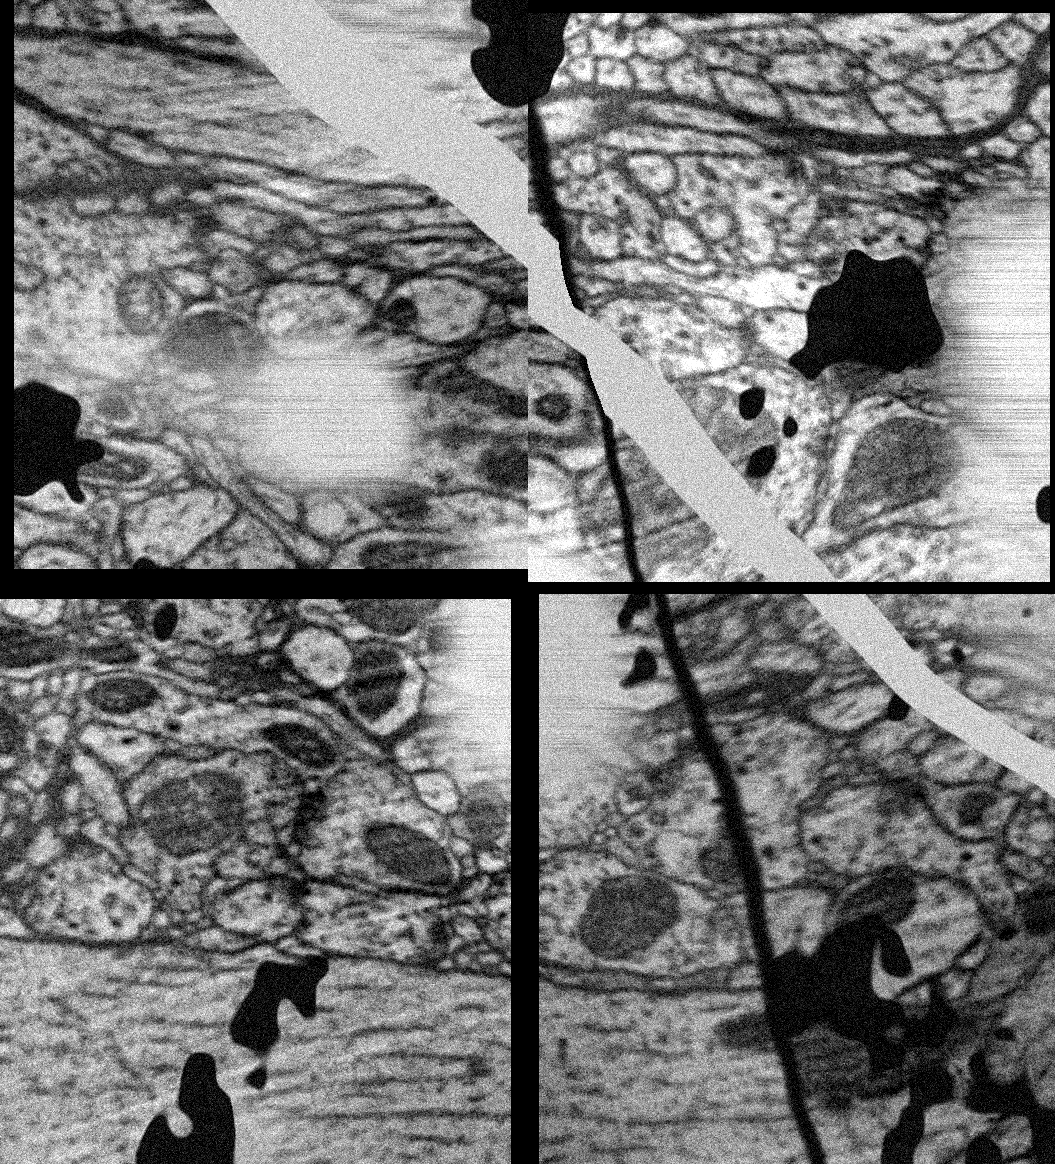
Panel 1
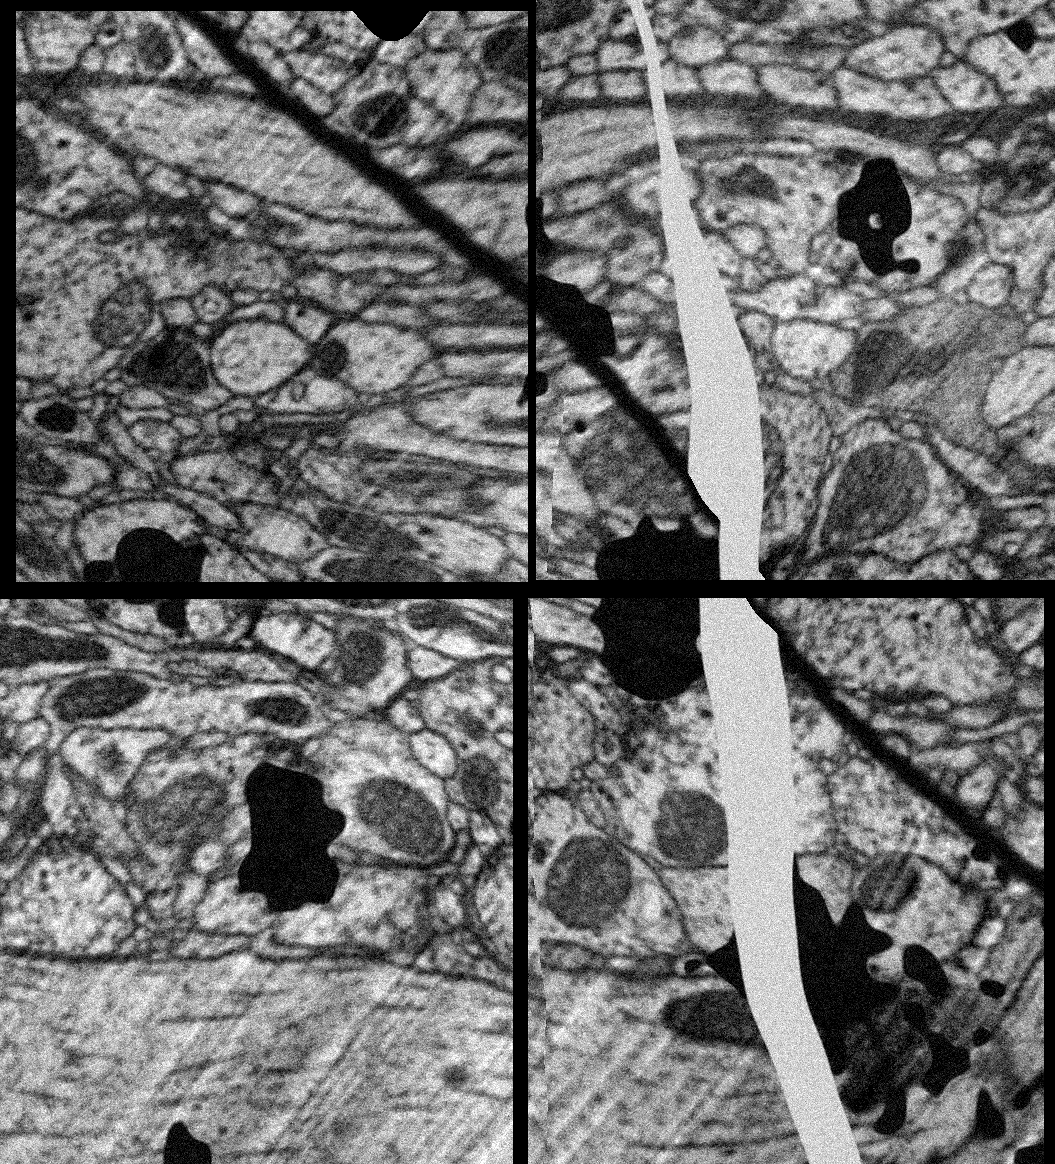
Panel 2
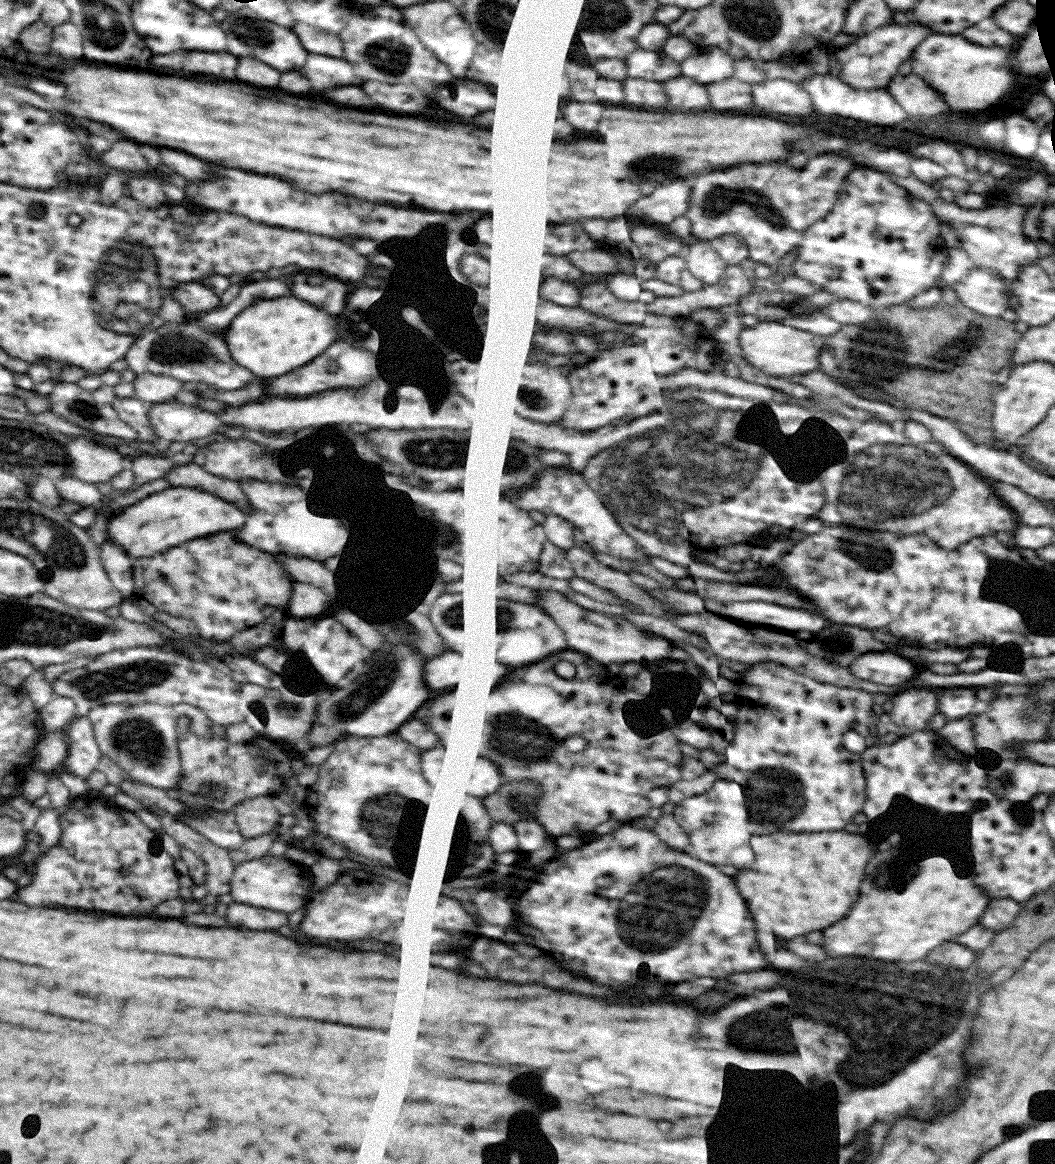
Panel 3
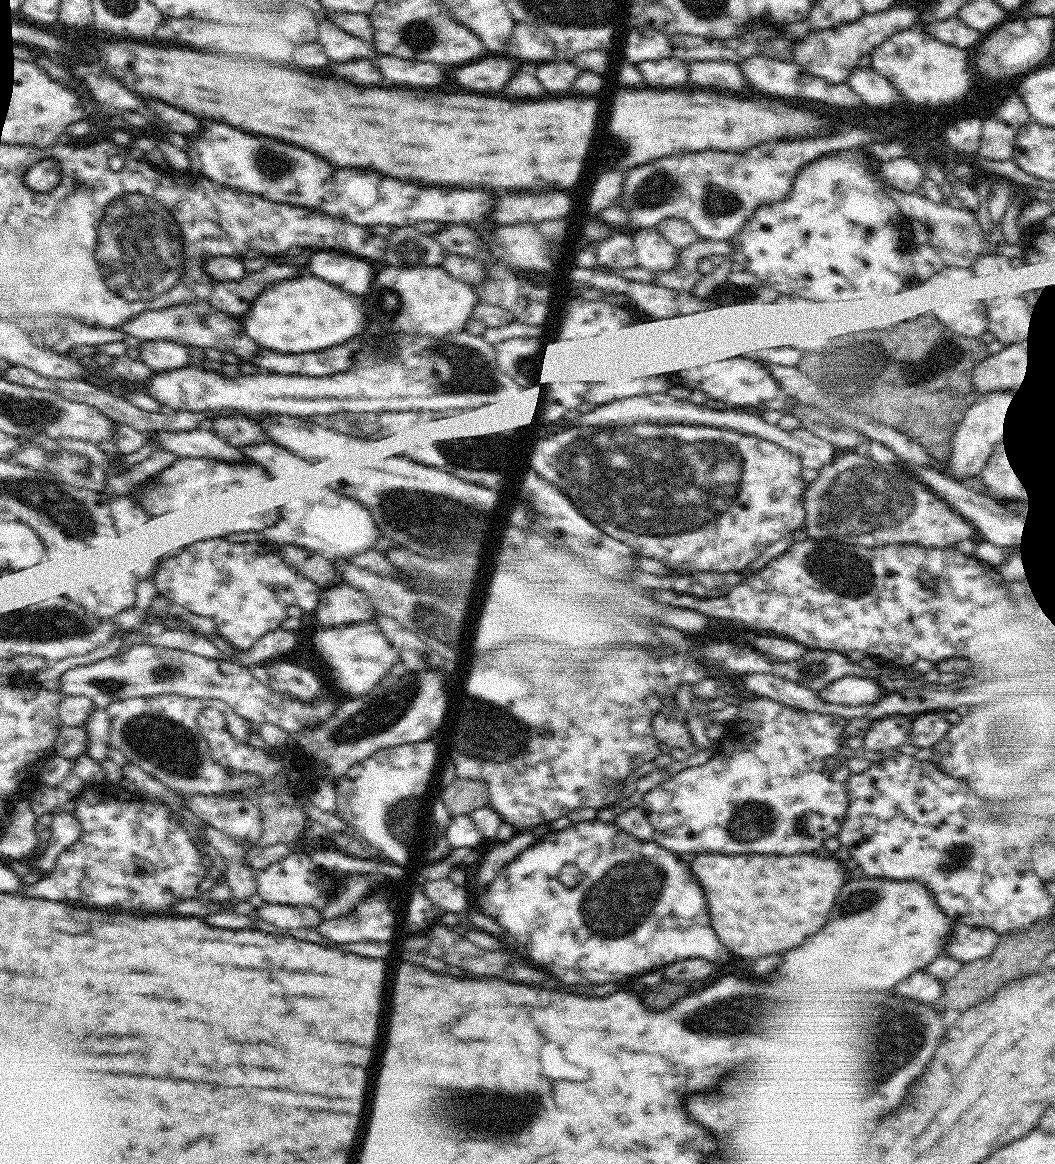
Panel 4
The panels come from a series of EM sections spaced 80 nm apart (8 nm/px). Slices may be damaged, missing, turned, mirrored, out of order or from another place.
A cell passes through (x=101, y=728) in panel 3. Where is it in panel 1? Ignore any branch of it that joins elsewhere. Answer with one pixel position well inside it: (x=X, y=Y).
(x=127, y=750)

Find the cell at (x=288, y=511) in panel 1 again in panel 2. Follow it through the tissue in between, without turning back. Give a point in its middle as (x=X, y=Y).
(x=209, y=509)

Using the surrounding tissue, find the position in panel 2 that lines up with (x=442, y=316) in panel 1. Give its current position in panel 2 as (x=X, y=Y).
(x=374, y=367)

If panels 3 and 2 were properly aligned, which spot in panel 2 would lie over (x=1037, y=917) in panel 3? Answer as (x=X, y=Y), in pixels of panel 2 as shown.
(x=1021, y=938)

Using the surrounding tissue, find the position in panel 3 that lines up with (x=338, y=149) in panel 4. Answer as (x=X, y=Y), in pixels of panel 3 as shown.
(x=315, y=171)

